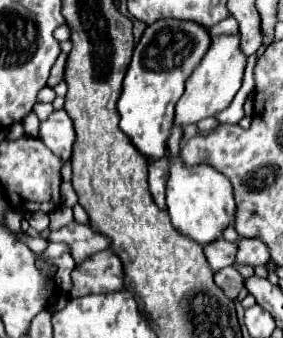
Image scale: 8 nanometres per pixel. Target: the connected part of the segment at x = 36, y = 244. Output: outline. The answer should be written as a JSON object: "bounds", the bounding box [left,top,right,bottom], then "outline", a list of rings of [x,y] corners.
{"bounds":[16,233,48,253],"outline":[[[16,233],[16,237],[20,237],[22,241],[26,241],[26,245],[36,253],[43,252],[48,246],[48,242],[45,239],[30,237],[28,233]]]}

